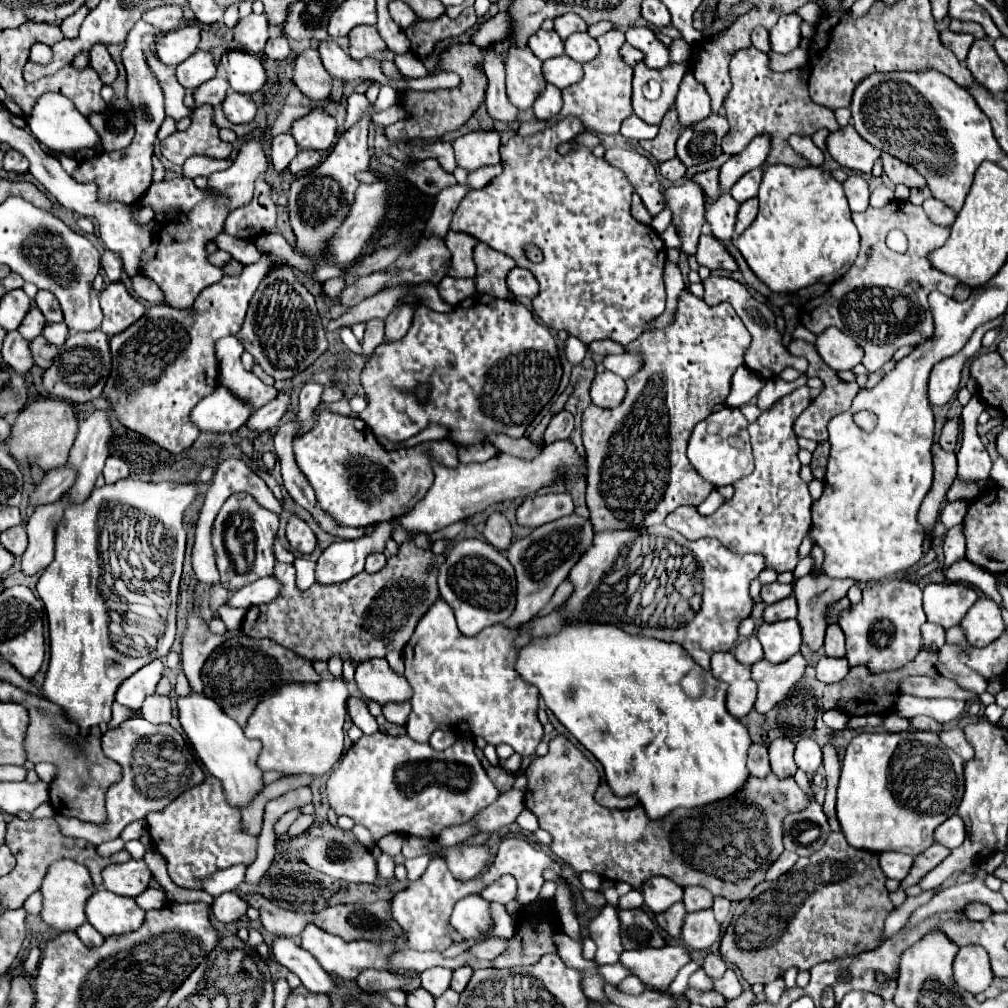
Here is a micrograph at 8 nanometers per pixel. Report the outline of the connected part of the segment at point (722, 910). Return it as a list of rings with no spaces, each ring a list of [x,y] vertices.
[[[714,898],[714,906],[712,906],[714,914],[716,914],[716,920],[722,922],[726,916],[728,916],[728,910],[730,910],[730,900],[726,898]]]

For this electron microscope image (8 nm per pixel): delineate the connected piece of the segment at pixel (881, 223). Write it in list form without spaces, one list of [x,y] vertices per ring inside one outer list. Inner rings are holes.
[[[894,200],[884,208],[868,208],[860,214],[852,214],[852,220],[860,232],[860,252],[856,262],[828,288],[828,292],[806,302],[800,320],[814,334],[824,332],[828,326],[836,326],[852,336],[864,350],[864,368],[872,374],[882,368],[900,346],[920,346],[934,334],[928,294],[940,290],[942,294],[952,296],[958,280],[936,270],[928,260],[928,254],[948,240],[950,228],[934,224],[922,206]],[[894,228],[904,230],[908,238],[906,254],[896,254],[886,246],[886,234]],[[910,280],[920,286],[914,290],[908,286]]]

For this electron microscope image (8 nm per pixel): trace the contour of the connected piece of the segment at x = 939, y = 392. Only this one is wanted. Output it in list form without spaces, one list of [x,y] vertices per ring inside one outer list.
[[[1004,314],[996,318],[995,320],[986,323],[982,326],[978,326],[978,330],[974,330],[974,334],[970,336],[970,340],[966,342],[966,346],[950,356],[950,358],[944,358],[942,362],[934,364],[932,368],[932,374],[930,374],[930,382],[928,382],[928,396],[930,396],[930,404],[934,406],[944,406],[950,402],[950,398],[956,394],[958,390],[958,382],[960,382],[960,372],[962,372],[962,366],[968,358],[972,358],[978,350],[980,350],[980,340],[984,334],[995,327],[1000,326],[1003,323]]]

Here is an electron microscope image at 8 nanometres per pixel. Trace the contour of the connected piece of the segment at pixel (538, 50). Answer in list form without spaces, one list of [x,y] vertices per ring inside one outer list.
[[[538,30],[536,34],[530,36],[528,46],[540,60],[548,60],[548,58],[556,58],[556,56],[564,54],[564,42],[554,30],[550,30],[550,32]]]

